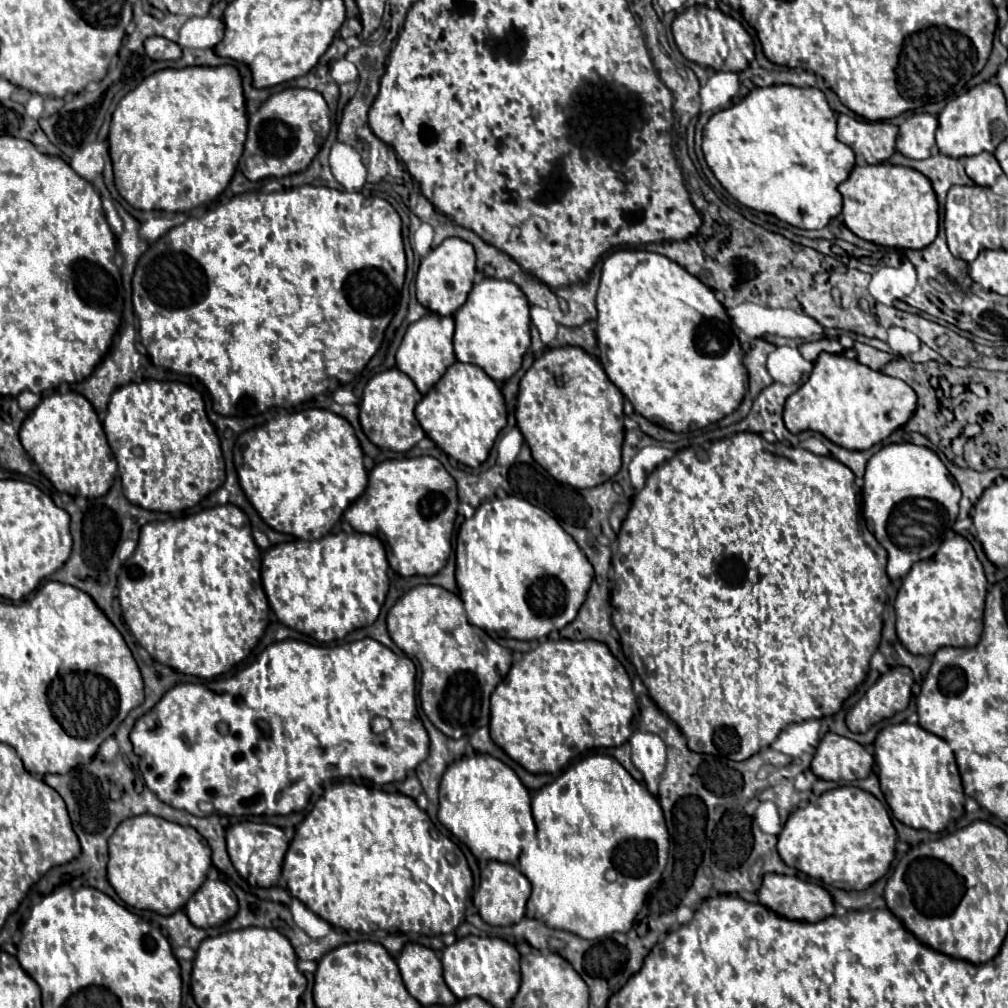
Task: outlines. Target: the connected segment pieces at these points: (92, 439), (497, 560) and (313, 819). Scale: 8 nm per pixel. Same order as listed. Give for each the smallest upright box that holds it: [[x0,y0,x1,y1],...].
[[20,393,116,499],[456,497,594,643],[282,781,473,937]]

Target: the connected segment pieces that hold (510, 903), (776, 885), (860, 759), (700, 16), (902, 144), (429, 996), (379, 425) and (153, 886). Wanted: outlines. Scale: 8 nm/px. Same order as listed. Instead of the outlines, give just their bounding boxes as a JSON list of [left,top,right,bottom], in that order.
[[474,861,530,925],[758,873,834,923],[812,733,874,781],[672,5,754,73],[896,113,938,159],[398,943,458,1007],[360,369,426,453],[108,815,212,915]]

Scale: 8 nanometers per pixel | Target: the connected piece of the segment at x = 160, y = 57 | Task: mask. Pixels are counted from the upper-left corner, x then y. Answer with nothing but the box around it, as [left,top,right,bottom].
[144,37,182,61]

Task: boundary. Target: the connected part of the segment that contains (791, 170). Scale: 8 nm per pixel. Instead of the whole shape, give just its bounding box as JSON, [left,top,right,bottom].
[702,85,854,229]

